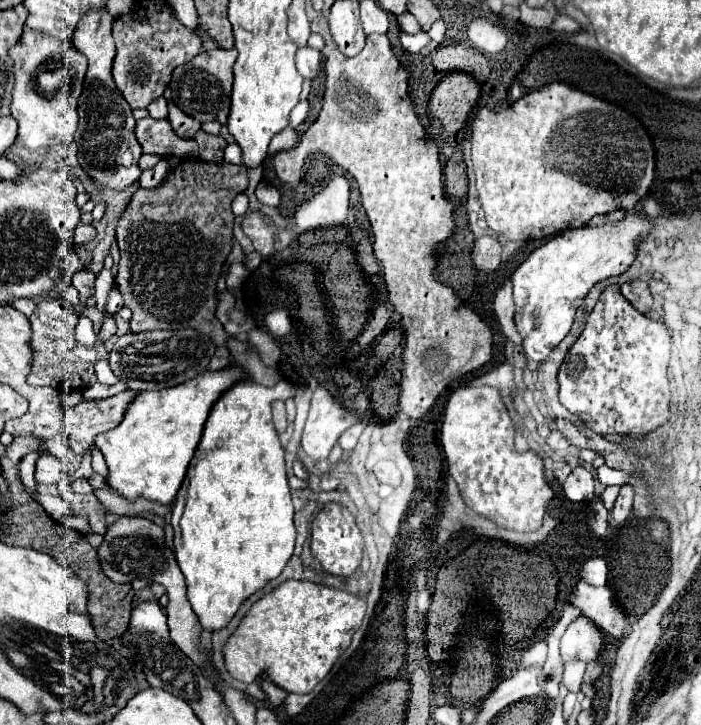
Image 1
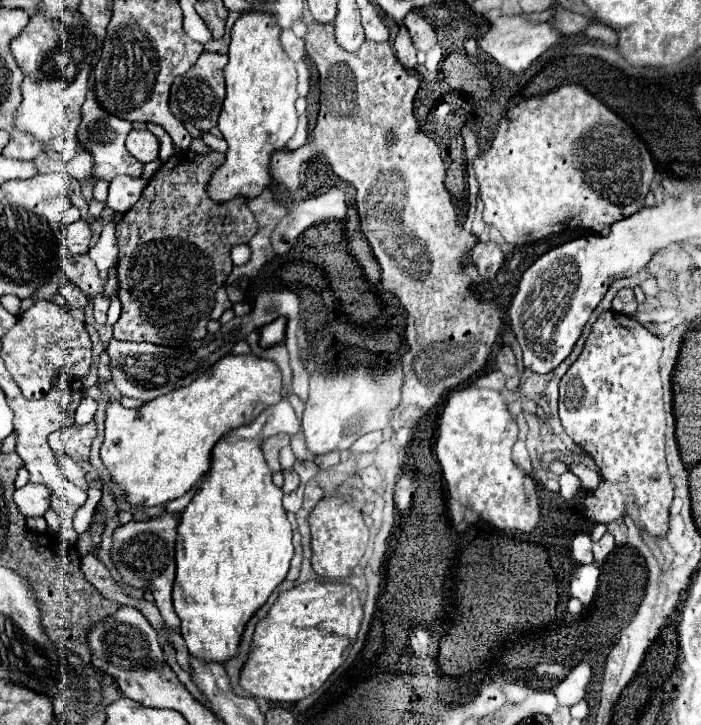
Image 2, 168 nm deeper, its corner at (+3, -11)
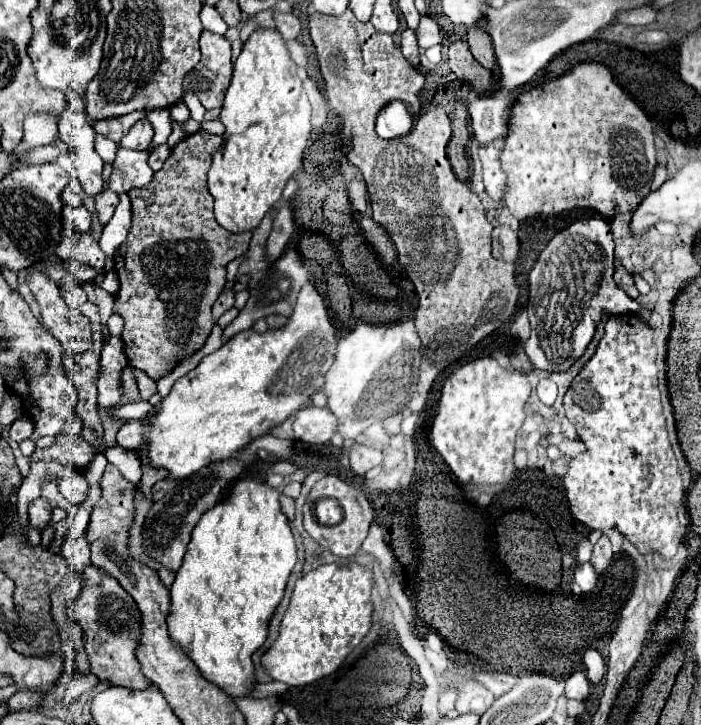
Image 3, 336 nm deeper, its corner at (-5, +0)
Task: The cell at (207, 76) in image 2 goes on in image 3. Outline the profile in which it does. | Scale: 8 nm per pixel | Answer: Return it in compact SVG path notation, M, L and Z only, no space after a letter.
M202 31L202 59L184 79L184 89L196 93L204 109L220 109L232 75L231 44L222 35Z

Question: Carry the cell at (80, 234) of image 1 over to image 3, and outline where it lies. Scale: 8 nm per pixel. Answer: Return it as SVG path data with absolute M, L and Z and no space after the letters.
M64 207L64 225L74 233L90 231L90 213L84 207Z

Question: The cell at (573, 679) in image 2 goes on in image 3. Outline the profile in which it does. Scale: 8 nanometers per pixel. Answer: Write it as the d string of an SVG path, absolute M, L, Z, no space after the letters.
M574 673L566 681L566 697L568 699L580 699L582 701L588 697L588 689L590 689L590 683L588 683L584 673Z

